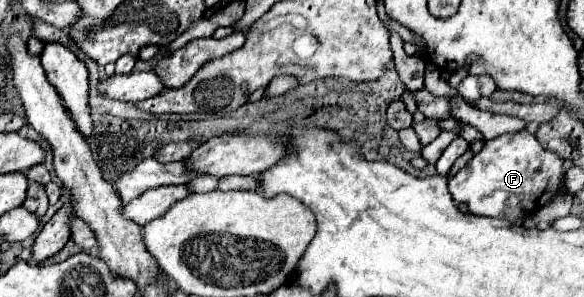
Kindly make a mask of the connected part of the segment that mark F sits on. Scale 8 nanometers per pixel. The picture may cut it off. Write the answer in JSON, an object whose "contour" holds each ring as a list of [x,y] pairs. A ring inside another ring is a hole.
{"contour":[[[517,131],[485,141],[485,147],[449,181],[449,193],[457,203],[465,203],[473,215],[519,221],[531,215],[535,207],[557,199],[563,179],[563,159],[543,149],[529,131]]]}

